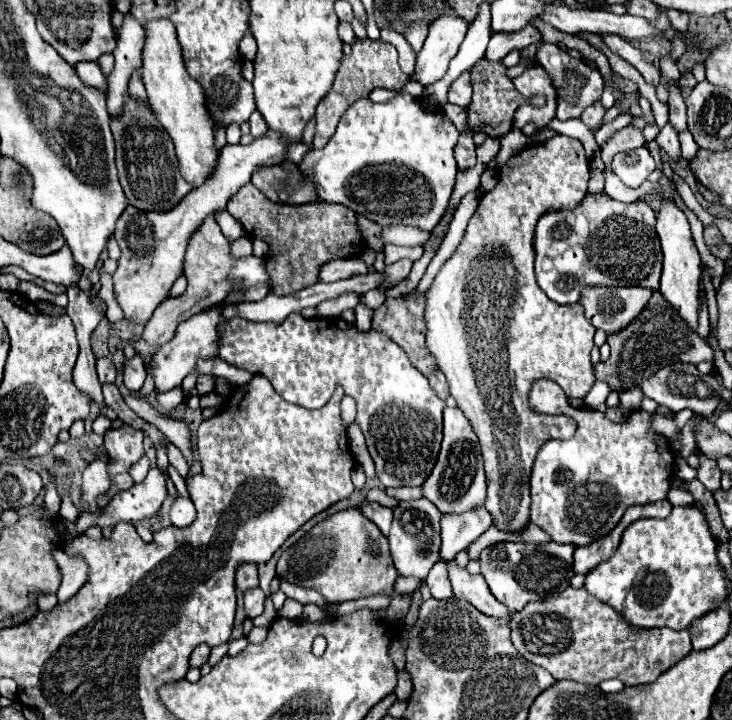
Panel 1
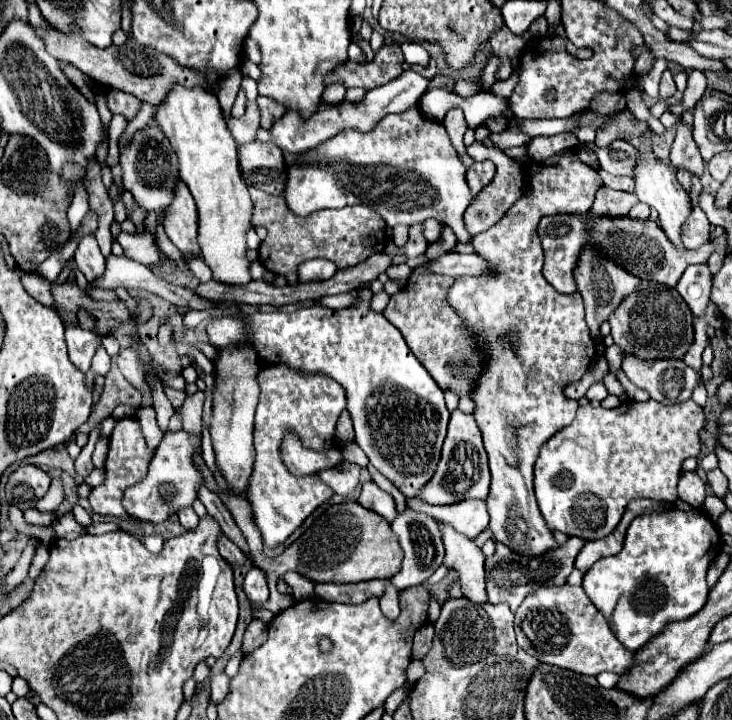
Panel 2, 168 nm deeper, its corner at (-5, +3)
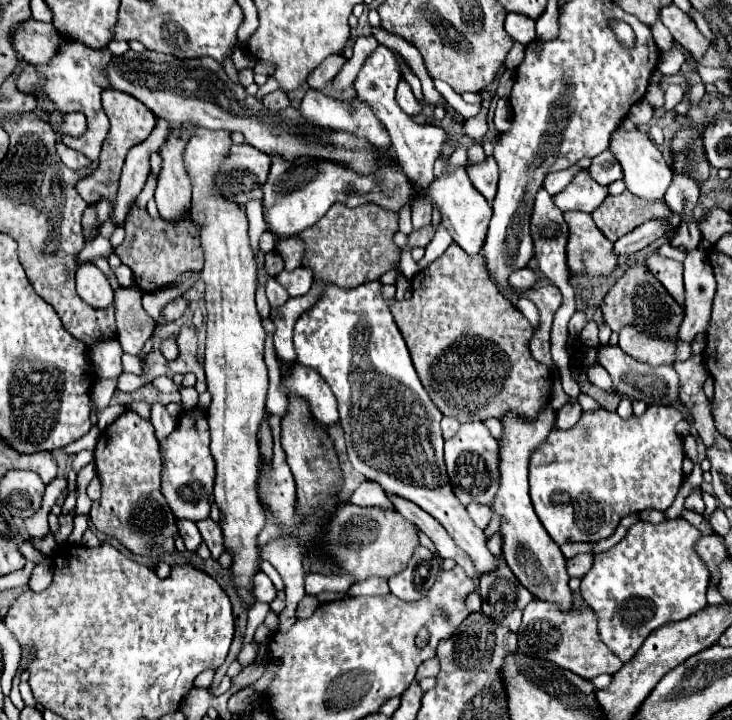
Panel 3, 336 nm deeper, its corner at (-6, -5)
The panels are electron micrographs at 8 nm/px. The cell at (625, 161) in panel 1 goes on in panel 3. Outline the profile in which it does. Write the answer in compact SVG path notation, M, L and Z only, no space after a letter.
M610 150L594 156L588 172L590 172L590 176L592 176L598 184L602 184L602 186L608 186L608 184L624 178L622 166L618 164L618 160L614 158L614 154L612 154Z

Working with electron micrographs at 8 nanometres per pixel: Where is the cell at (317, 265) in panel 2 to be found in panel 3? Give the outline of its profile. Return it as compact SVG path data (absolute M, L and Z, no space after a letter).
M300 266L294 272L286 272L286 270L280 272L276 280L288 290L290 296L304 296L312 286L312 272L310 268Z

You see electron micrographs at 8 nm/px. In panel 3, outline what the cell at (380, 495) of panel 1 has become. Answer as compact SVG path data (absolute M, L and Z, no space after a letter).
M466 422L458 434L444 444L446 468L452 476L452 492L460 504L490 504L498 490L498 440L488 432L482 422Z

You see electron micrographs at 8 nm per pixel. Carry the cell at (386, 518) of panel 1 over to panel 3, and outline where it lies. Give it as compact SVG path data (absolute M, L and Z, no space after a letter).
M368 480L356 488L350 502L356 506L376 506L376 508L386 508L386 510L394 508L386 492L376 482L368 482Z

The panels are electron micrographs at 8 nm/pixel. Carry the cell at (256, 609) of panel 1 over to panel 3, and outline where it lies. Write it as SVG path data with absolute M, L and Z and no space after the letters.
M262 570L254 576L254 598L256 602L266 602L266 604L270 604L276 598L276 588Z

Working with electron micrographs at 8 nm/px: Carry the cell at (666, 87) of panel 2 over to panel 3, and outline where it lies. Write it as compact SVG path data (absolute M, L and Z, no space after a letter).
M650 84L646 91L646 100L652 104L652 108L662 108L664 104L664 90L658 84Z

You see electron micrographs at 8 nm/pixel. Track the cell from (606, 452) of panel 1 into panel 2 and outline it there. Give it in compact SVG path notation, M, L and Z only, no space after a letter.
M627 400L613 410L579 406L577 416L569 428L553 434L541 448L535 462L535 496L539 510L551 530L565 532L567 536L579 536L585 540L597 540L609 536L619 524L625 506L637 498L675 502L677 480L681 476L681 464L689 456L699 456L699 430L705 426L705 412L693 400L685 404L661 404L655 400L633 402Z

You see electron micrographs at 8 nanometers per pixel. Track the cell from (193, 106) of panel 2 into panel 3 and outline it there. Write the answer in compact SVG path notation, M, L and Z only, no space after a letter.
M194 128L184 148L184 166L192 182L192 224L200 230L204 268L200 278L206 282L206 382L212 402L208 424L212 434L210 452L216 462L214 502L220 508L220 526L226 550L234 554L232 572L238 594L252 604L252 576L258 572L256 536L266 524L266 508L258 498L258 424L266 414L268 374L264 364L266 332L254 302L256 262L248 242L248 216L244 206L230 202L216 190L216 176L228 158L232 138L228 130Z

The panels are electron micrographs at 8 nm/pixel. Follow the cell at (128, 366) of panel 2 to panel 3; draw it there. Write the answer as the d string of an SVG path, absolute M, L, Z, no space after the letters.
M108 340L106 344L92 344L90 358L98 378L118 378L122 374L122 348L118 340Z

